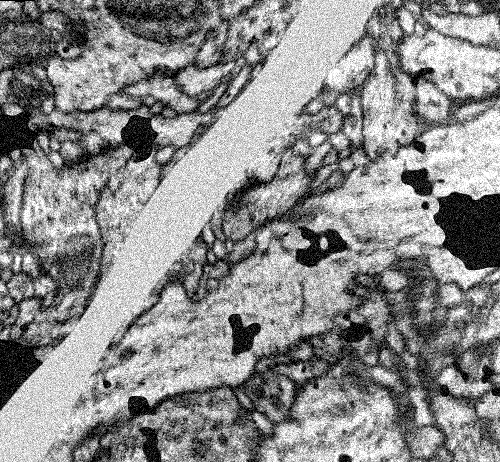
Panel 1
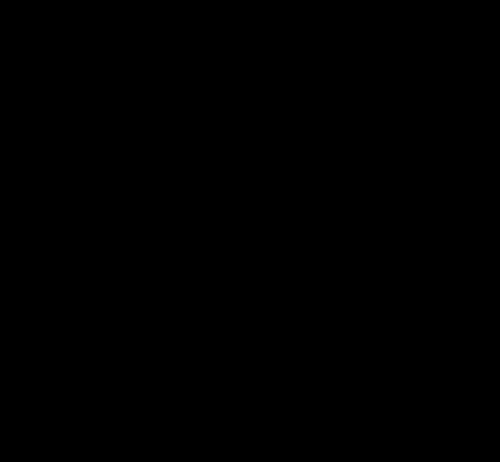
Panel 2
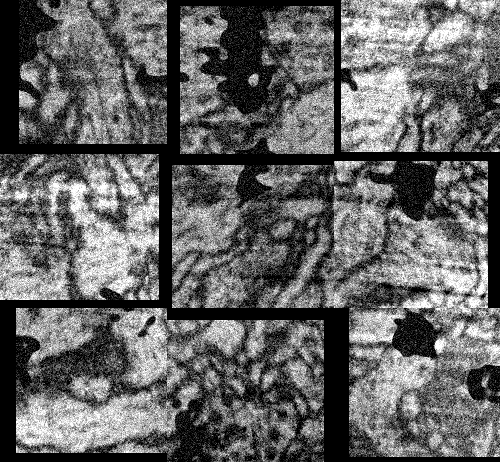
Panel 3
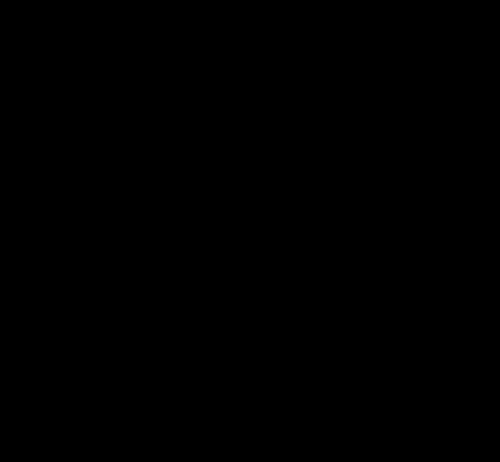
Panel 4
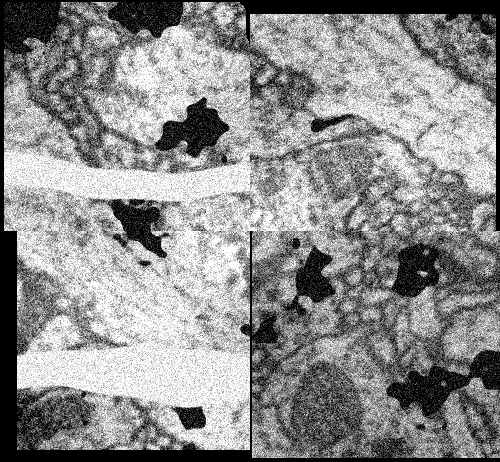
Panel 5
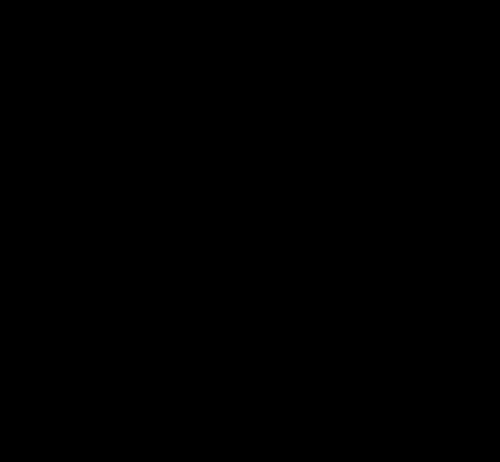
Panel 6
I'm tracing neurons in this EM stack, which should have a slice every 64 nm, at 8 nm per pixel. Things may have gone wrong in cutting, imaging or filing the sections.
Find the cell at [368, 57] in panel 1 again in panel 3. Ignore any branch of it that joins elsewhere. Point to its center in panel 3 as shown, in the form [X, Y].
[38, 421]

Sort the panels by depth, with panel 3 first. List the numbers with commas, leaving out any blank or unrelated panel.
3, 1, 5

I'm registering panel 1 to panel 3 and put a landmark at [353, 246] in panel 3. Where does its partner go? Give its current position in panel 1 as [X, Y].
[117, 205]

